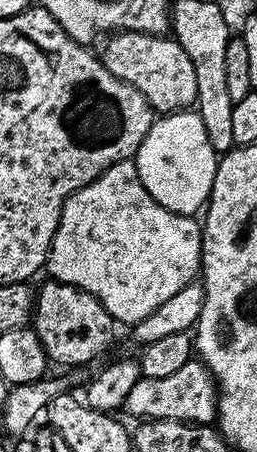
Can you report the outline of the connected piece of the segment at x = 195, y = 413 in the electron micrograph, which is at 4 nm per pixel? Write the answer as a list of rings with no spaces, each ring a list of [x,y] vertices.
[[[191,360],[184,364],[176,372],[171,372],[168,376],[156,376],[155,378],[141,378],[128,392],[126,397],[125,413],[130,413],[134,420],[152,420],[152,421],[178,421],[195,424],[210,424],[215,421],[218,413],[218,391],[214,377],[209,370],[202,365],[201,361]]]

